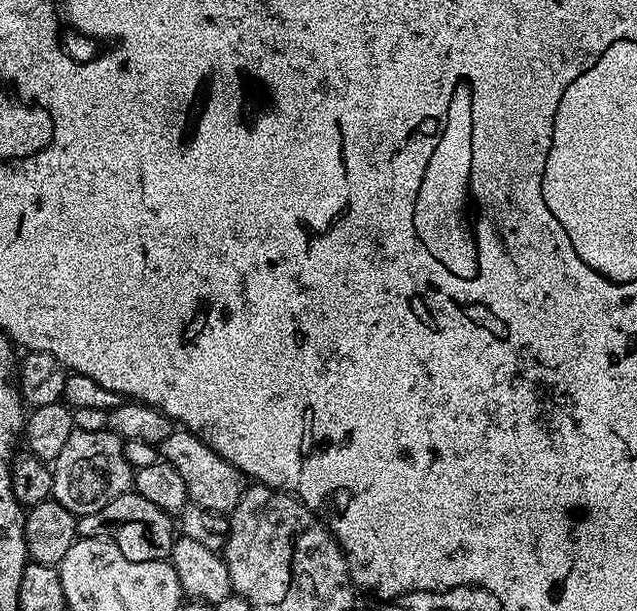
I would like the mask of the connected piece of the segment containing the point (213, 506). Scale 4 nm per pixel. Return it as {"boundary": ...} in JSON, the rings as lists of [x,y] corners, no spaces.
{"boundary":[[[175,430],[159,445],[159,456],[164,463],[179,470],[179,478],[187,486],[190,501],[212,512],[232,513],[233,507],[241,501],[247,484],[235,466],[231,466],[219,453],[211,450],[193,432]]]}

